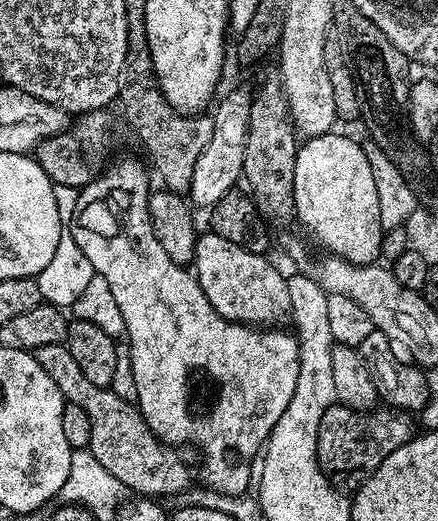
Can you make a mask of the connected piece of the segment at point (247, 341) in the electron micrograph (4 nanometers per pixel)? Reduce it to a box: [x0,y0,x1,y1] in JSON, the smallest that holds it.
[71,159,299,495]

